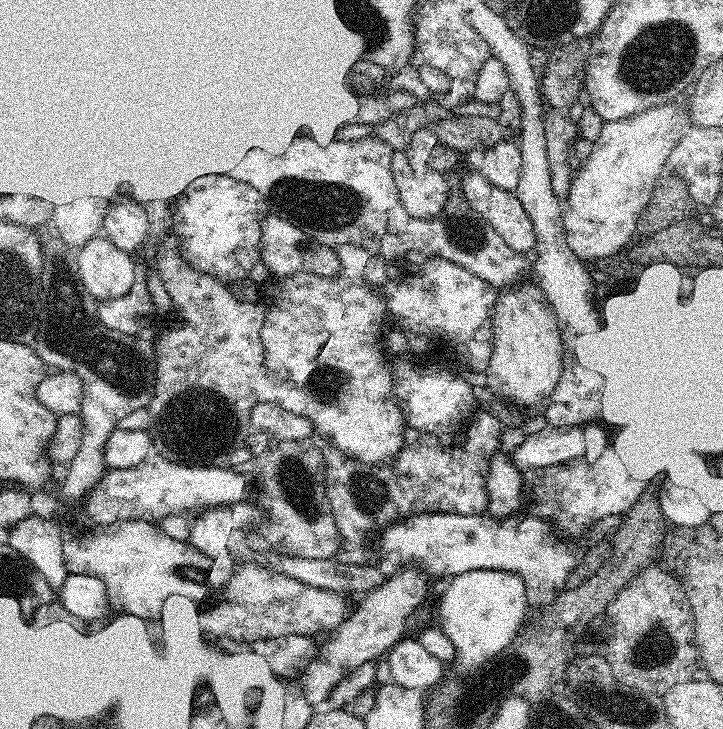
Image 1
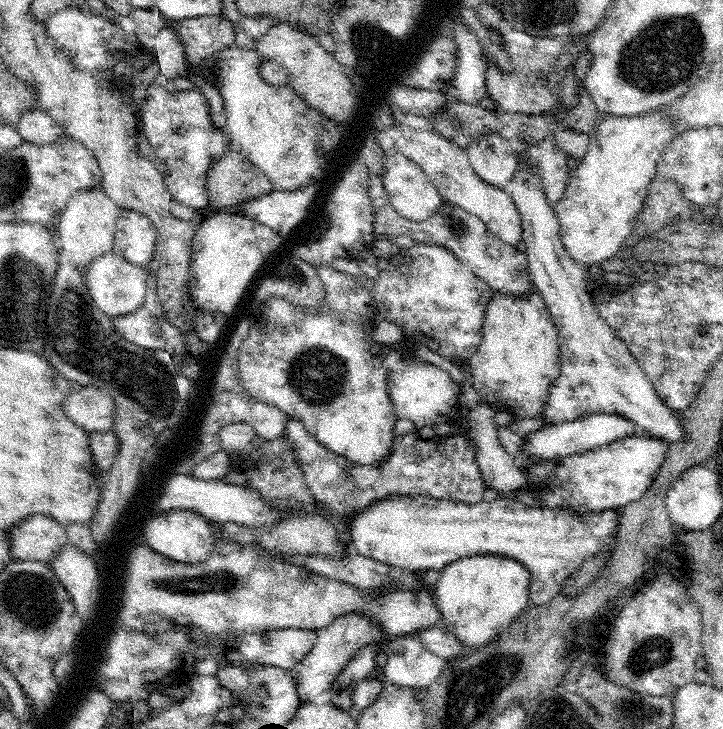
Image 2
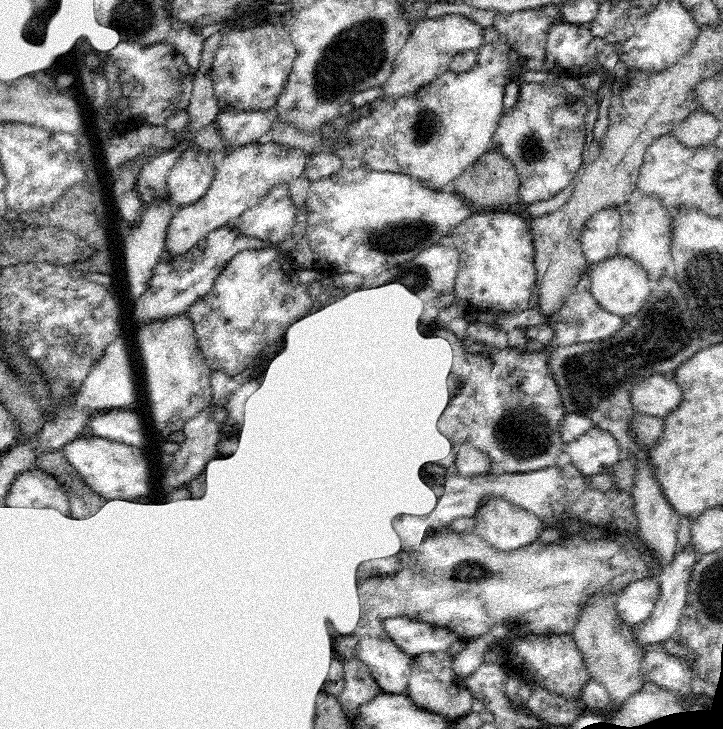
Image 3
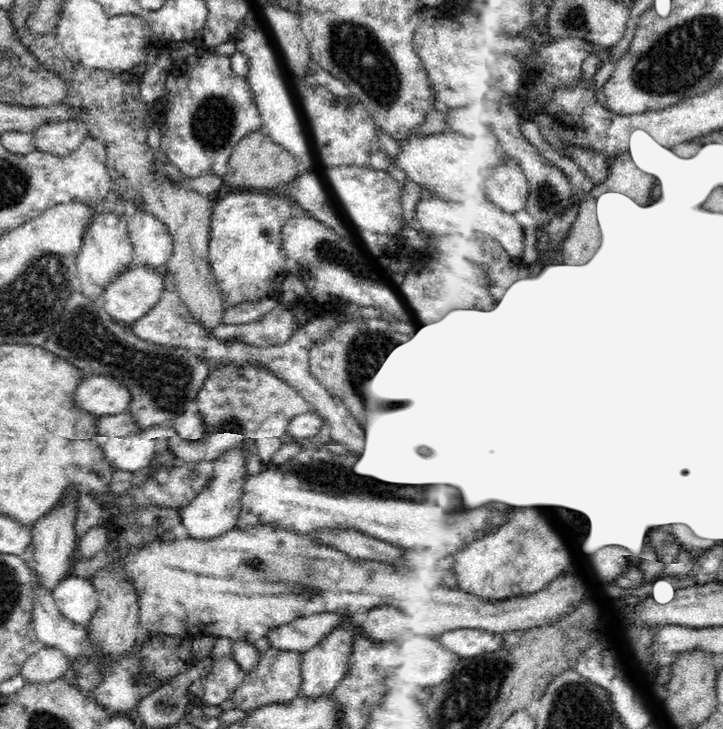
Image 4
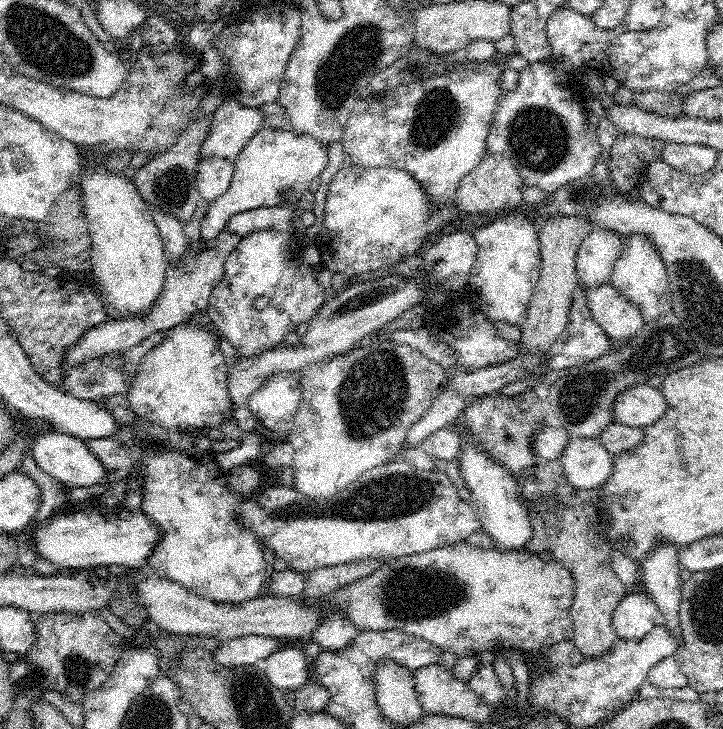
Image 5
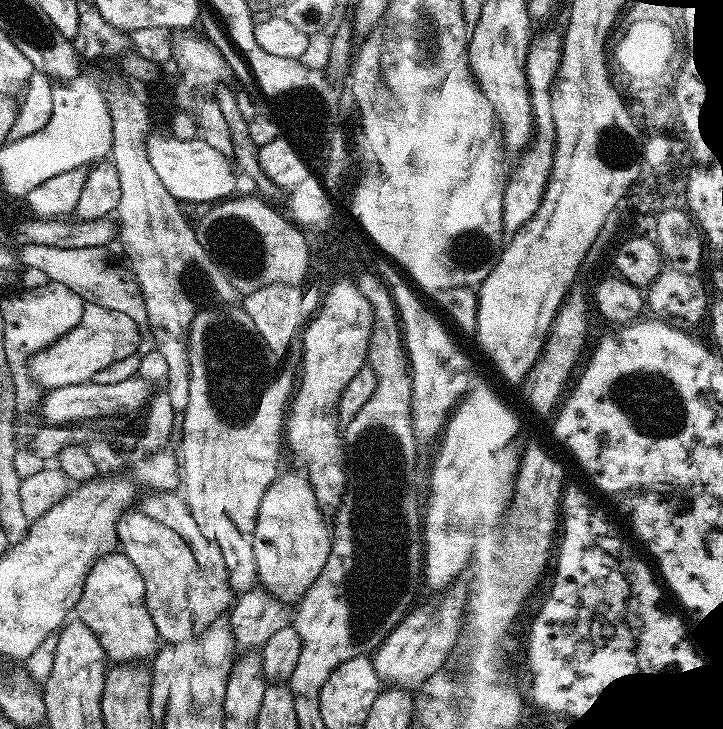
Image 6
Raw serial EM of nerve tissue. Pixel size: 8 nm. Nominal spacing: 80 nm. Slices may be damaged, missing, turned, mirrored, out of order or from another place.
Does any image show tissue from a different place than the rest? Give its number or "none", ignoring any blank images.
6

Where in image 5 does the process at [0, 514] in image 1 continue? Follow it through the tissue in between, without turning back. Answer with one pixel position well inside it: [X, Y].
[722, 550]

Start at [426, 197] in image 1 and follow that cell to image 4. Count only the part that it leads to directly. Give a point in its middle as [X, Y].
[440, 218]

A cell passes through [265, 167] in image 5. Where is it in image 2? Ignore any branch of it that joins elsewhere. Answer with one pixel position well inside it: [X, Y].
[447, 168]

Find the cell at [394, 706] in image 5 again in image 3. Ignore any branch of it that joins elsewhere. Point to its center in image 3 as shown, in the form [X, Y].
[390, 667]

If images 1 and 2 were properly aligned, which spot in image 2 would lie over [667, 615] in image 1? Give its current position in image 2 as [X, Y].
[669, 612]

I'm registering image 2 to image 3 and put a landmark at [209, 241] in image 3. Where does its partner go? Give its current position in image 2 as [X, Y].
[477, 230]

